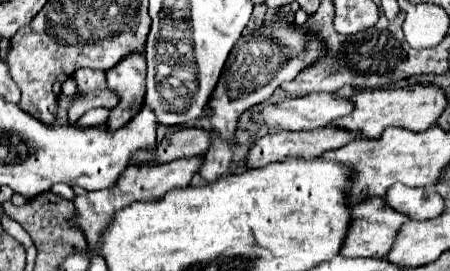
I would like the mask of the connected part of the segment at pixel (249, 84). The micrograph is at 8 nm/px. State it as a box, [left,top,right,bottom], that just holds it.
[201,22,325,184]

